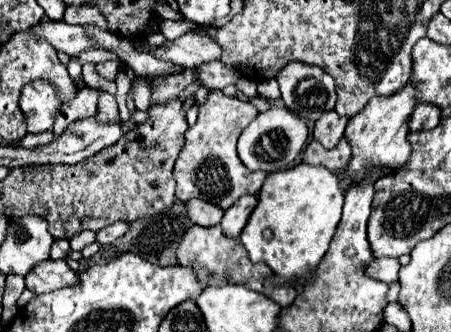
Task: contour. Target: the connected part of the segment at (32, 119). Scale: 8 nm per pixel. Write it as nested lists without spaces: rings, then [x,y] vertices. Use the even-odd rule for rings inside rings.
[[[36,80],[22,88],[20,110],[26,116],[28,132],[52,130],[58,106],[60,106],[60,102],[56,98],[56,90],[48,82]]]

